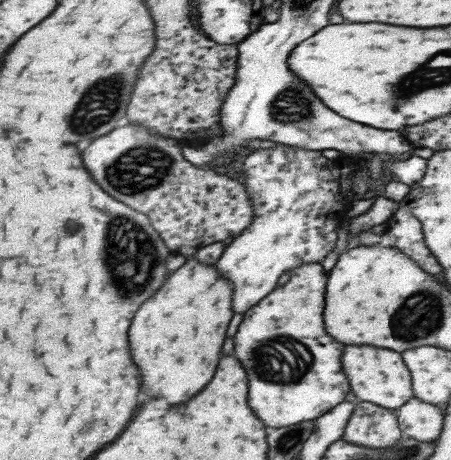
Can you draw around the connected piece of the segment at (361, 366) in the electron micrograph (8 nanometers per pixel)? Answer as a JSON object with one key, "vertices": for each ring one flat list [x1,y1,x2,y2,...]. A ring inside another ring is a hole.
{"vertices":[[344,347,342,363,350,383,350,391,358,401,374,403,378,407,384,407,396,413,410,399,414,399,410,371,404,365,402,353,396,353,390,349,376,349,376,347]]}

